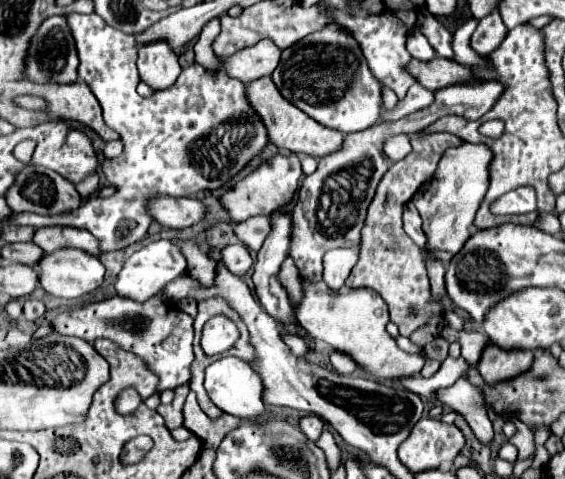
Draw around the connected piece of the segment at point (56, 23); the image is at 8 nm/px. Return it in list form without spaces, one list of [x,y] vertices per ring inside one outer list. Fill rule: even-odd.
[[[65,17],[45,19],[39,25],[37,35],[33,35],[29,41],[27,59],[25,59],[25,67],[23,67],[23,79],[33,81],[33,83],[69,85],[69,83],[77,81],[77,65],[79,65],[79,59],[77,59],[75,43],[73,43],[73,37],[71,37],[69,27],[65,23]]]

